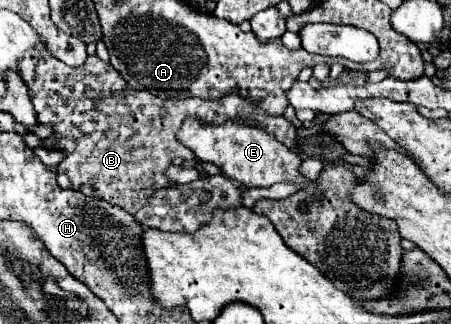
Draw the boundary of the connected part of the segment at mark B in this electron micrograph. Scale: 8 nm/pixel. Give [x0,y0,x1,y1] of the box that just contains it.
[19,56,297,212]

